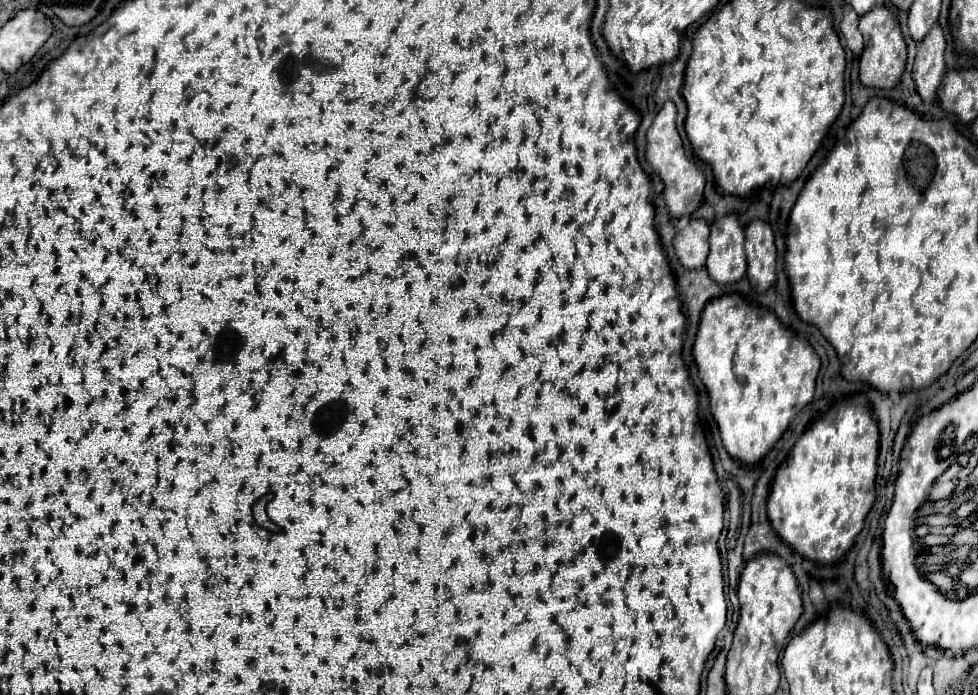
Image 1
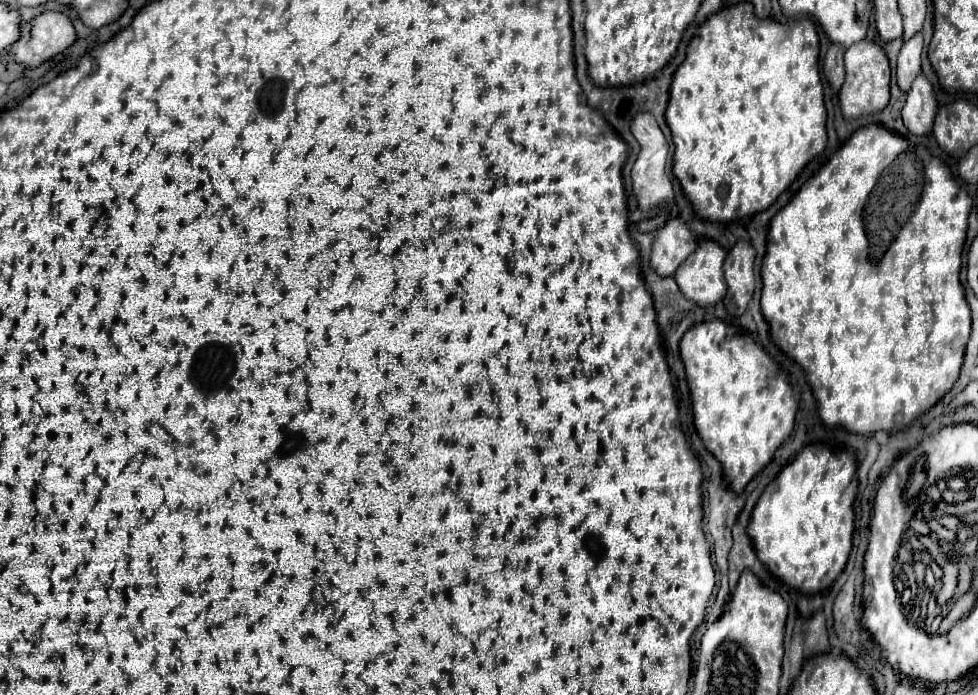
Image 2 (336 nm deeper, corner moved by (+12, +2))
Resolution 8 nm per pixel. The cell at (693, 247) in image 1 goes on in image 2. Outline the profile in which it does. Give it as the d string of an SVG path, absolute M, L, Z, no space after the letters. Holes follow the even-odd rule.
M671 219L655 235L651 251L651 267L661 277L669 277L695 249L697 239L693 237L689 225L681 219Z

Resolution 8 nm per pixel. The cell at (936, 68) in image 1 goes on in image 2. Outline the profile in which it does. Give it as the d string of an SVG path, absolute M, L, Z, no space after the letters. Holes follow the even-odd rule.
M921 73L907 91L907 101L903 105L903 123L913 135L927 135L933 127L937 113L937 99L931 83Z

